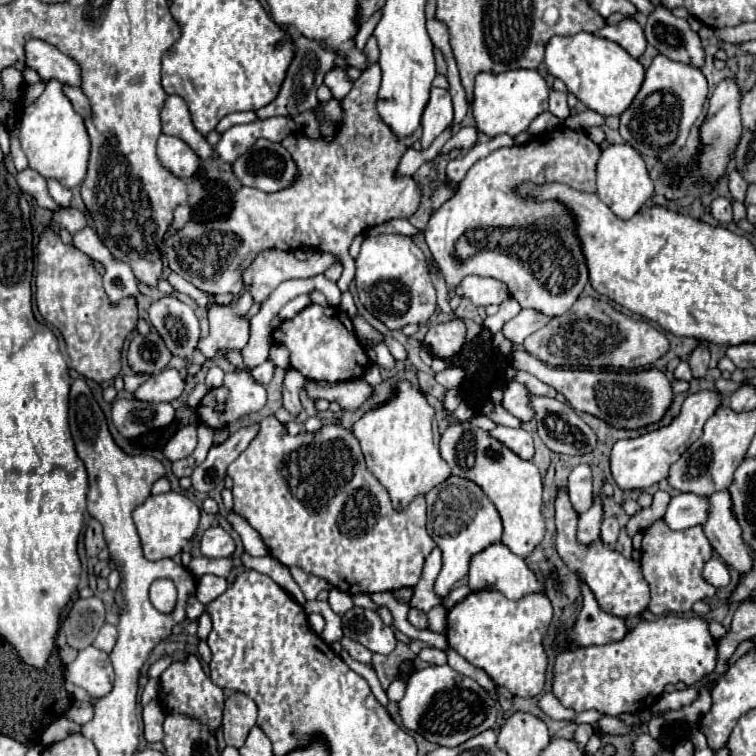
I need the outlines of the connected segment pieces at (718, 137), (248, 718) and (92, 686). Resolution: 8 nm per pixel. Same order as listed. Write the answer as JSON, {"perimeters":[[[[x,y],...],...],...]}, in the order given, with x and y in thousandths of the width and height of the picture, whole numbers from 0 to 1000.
{"perimeters":[[[[968,104],[955,107],[947,120],[939,128],[939,142],[937,142],[937,155],[926,171],[926,187],[931,189],[931,200],[923,208],[923,218],[926,218],[926,229],[937,237],[937,239],[947,239],[958,231],[960,216],[966,213],[968,200],[974,197],[976,187],[979,187],[979,120],[974,115],[974,110]]],[[[307,917],[296,933],[294,959],[299,985],[317,991],[331,964],[339,959],[339,933],[333,930],[333,925],[328,925],[328,919],[323,917]]],[[[122,853],[103,864],[101,874],[87,882],[85,896],[87,901],[114,911],[127,925],[143,919],[151,909],[151,888],[143,864]]]]}

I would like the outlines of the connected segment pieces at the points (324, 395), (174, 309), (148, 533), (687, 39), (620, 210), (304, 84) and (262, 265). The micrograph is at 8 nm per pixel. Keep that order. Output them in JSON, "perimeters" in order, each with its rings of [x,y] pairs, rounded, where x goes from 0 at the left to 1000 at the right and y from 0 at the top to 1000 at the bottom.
{"perimeters":[[[[479,501],[447,507],[447,509],[431,509],[431,512],[426,512],[415,504],[405,504],[402,515],[413,530],[418,530],[418,528],[444,530],[452,538],[452,544],[471,544],[484,528],[489,528],[495,522],[495,512]]],[[[230,390],[204,398],[196,409],[198,427],[230,470],[251,472],[265,448],[265,427],[257,409]]],[[[225,649],[214,655],[198,655],[190,668],[177,673],[175,684],[188,713],[190,737],[198,742],[212,742],[212,739],[235,734],[241,724],[257,710],[265,689],[265,673],[249,657]]],[[[868,7],[857,20],[852,41],[854,54],[868,62],[870,70],[884,73],[886,78],[899,78],[902,83],[915,83],[918,89],[929,89],[931,67],[923,44],[910,36],[907,25],[892,22],[886,12]]],[[[807,192],[802,200],[796,200],[788,229],[791,229],[788,231],[788,245],[791,245],[788,258],[825,292],[836,290],[865,255],[865,242],[857,234],[849,208],[833,192]]],[[[394,46],[392,49],[392,75],[389,75],[389,81],[386,81],[386,86],[381,91],[381,99],[378,99],[378,104],[373,110],[373,118],[370,118],[368,128],[357,139],[336,147],[339,155],[341,157],[354,157],[354,155],[373,152],[373,155],[386,157],[386,155],[392,155],[392,152],[397,152],[397,149],[402,149],[407,144],[415,144],[421,139],[418,118],[426,112],[429,99],[442,89],[442,78],[444,78],[444,73],[431,67],[423,57],[402,52],[399,46]]],[[[347,332],[328,358],[323,358],[323,374],[333,377],[333,393],[347,401],[373,372],[415,366],[442,348],[447,348],[447,343],[439,335],[418,332],[410,343],[394,345],[386,332]]]]}

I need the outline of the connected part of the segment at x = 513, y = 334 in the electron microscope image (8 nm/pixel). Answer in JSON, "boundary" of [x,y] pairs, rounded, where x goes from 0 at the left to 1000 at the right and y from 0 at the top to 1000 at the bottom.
{"boundary":[[[690,409],[680,422],[675,422],[672,427],[667,427],[664,433],[664,443],[677,451],[680,456],[690,456],[693,448],[712,438],[714,433],[720,433],[728,422],[722,417],[714,417],[709,411],[698,411],[698,409]]]}

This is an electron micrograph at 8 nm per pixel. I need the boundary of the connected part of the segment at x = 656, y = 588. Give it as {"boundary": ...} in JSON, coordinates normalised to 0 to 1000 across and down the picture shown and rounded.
{"boundary":[[[873,687],[873,689],[862,692],[860,700],[852,700],[852,713],[849,713],[847,731],[849,731],[849,737],[847,737],[849,758],[852,758],[852,766],[860,774],[860,782],[862,782],[862,795],[857,800],[860,811],[865,811],[865,813],[881,813],[884,808],[889,808],[889,811],[907,811],[907,808],[915,806],[915,800],[921,795],[942,790],[947,784],[947,776],[934,771],[934,766],[929,763],[931,745],[942,737],[942,721],[937,718],[937,713],[934,713],[934,708],[931,708],[926,694],[905,700],[905,702],[889,702],[878,692],[878,687]]]}

